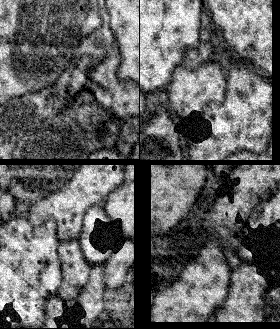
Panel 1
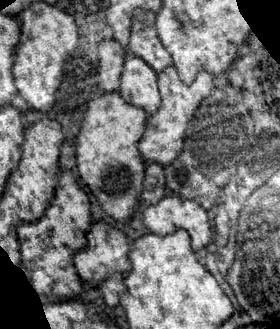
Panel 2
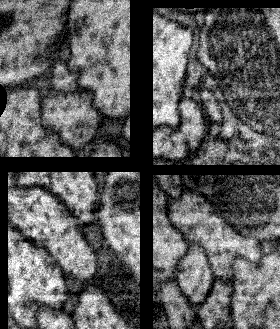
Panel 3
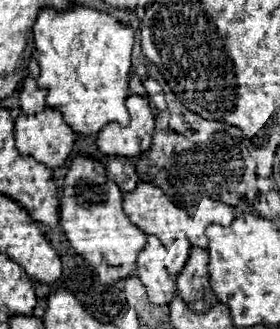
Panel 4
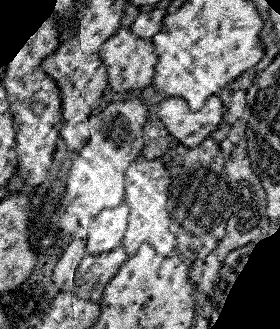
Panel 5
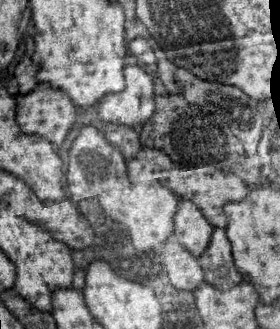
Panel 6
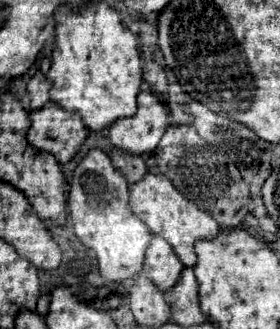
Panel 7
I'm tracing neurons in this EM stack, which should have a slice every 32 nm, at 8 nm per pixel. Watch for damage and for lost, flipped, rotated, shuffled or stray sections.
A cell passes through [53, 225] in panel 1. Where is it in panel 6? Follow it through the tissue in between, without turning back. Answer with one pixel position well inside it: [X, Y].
[278, 245]

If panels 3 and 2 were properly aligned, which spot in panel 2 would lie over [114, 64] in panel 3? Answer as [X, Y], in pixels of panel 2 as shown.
[162, 283]

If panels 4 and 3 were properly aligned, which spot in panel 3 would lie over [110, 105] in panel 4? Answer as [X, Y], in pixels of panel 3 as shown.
[163, 111]

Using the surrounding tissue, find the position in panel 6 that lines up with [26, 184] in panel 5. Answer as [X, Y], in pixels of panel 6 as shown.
[85, 248]

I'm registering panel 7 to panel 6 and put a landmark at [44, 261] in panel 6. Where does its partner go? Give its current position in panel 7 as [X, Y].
[10, 278]

